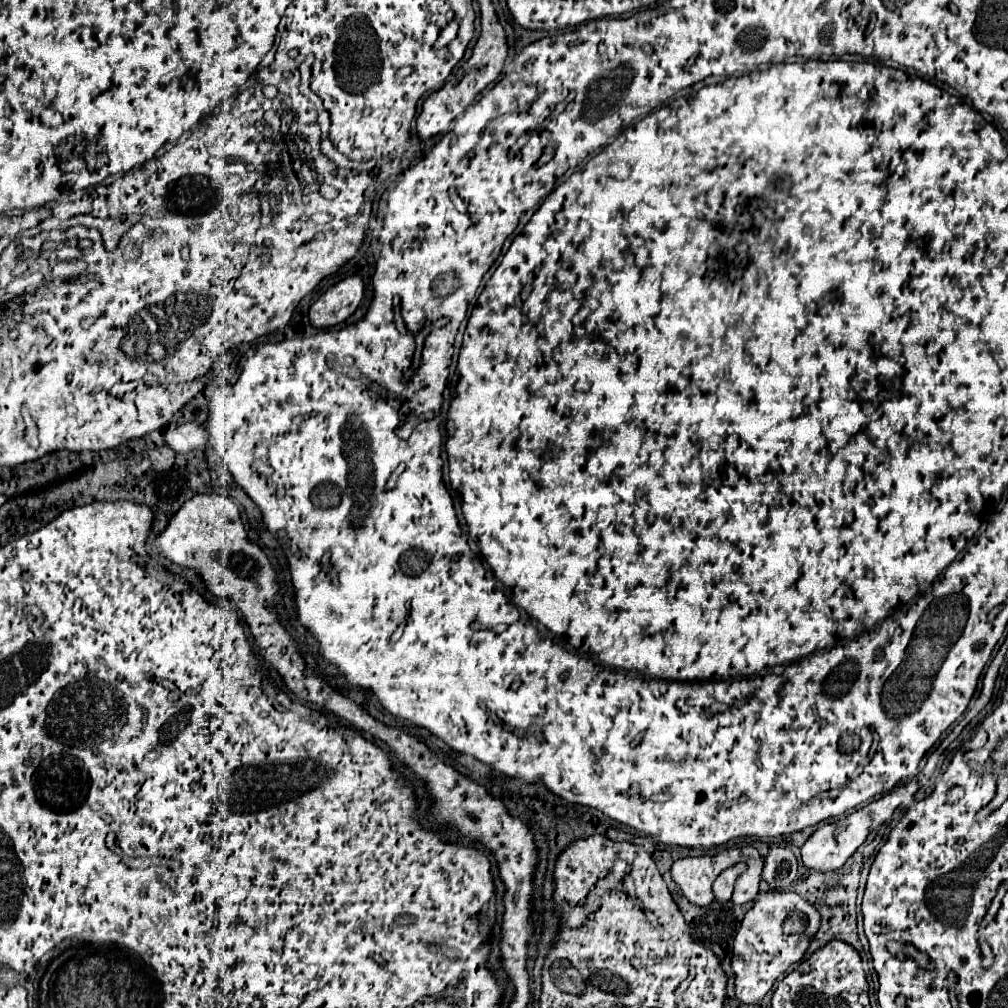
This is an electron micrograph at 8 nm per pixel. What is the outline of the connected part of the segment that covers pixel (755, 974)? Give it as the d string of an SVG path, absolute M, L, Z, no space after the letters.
M768 892L764 896L758 896L754 906L746 912L734 938L732 972L736 976L736 1000L744 1004L760 1002L774 986L774 982L784 974L784 970L802 958L818 926L820 914L798 894Z

